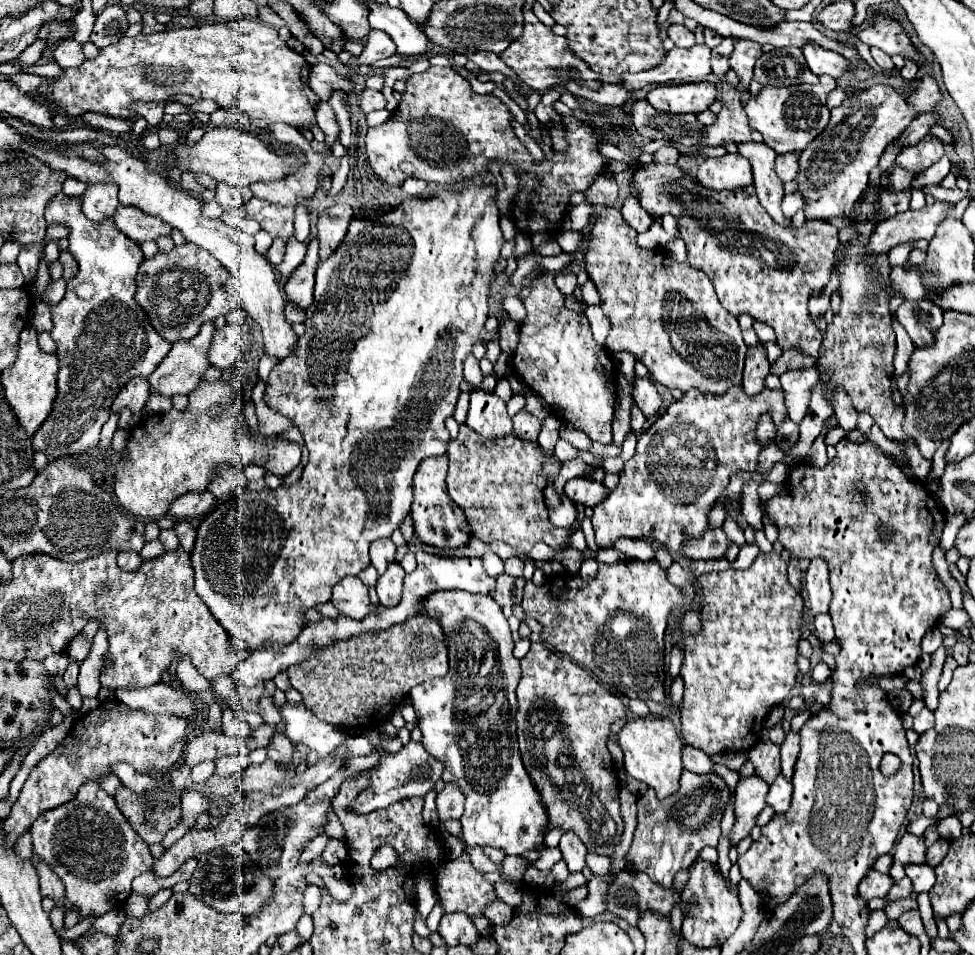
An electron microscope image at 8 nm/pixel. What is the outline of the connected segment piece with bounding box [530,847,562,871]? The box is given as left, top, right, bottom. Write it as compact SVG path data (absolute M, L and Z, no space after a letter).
M554 847L554 849L544 849L544 851L540 853L540 857L538 857L536 861L532 861L530 865L536 867L536 869L540 869L540 871L548 871L558 859L562 859L562 853L558 851L558 847Z

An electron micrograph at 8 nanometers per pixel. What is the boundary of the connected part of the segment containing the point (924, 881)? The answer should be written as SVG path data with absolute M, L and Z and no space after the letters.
M922 863L922 865L908 865L906 875L912 879L914 889L930 889L936 881L934 877L934 867Z

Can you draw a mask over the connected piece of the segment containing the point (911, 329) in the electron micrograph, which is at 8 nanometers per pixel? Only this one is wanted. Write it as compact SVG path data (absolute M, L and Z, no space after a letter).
M904 301L896 311L898 321L908 331L916 347L932 345L934 331L942 325L942 309L930 301Z

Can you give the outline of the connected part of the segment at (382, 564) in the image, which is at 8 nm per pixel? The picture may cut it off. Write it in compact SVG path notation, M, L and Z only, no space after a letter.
M378 539L370 545L370 563L378 569L378 573L384 573L388 563L394 561L394 553L396 553L396 545L390 539L386 541Z

